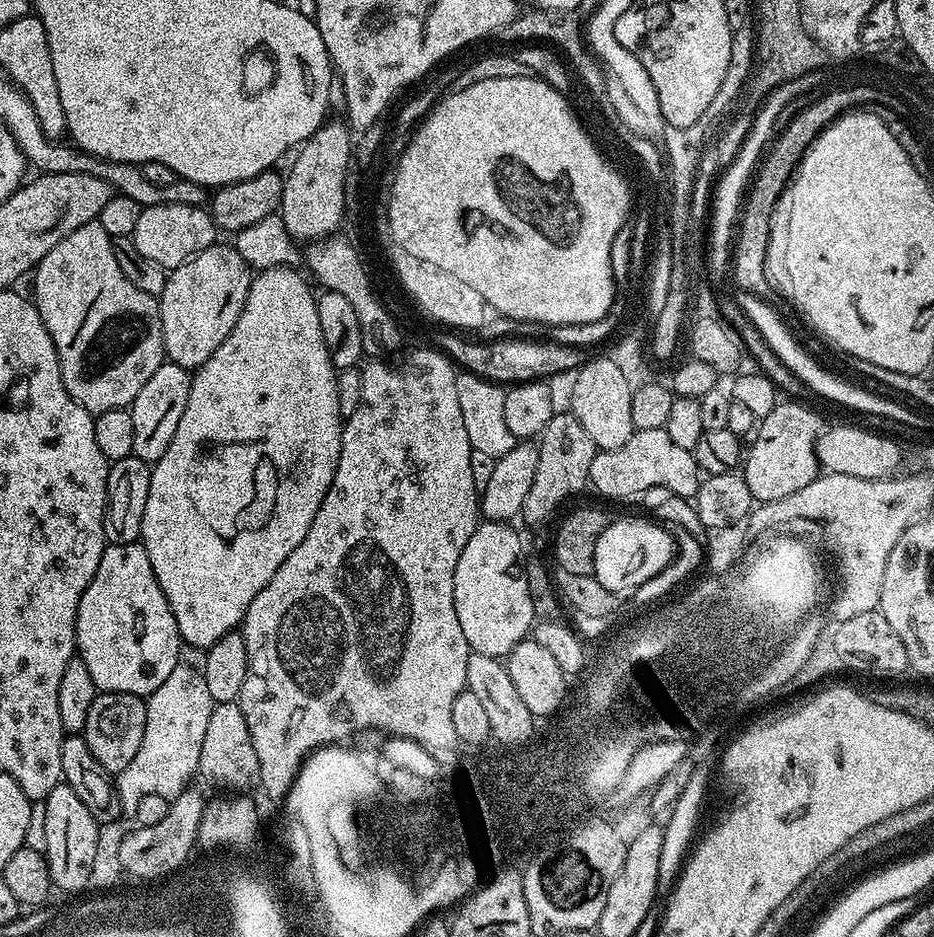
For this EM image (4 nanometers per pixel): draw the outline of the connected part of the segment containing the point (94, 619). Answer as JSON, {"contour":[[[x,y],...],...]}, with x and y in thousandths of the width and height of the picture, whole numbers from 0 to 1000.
{"contour":[[[116,581],[96,625],[92,625],[84,642],[81,656],[81,696],[84,703],[92,707],[92,715],[96,715],[103,735],[157,745],[178,728],[182,715],[194,708],[193,692],[193,673],[186,664],[182,642],[178,642],[178,634],[173,634],[173,625],[169,625],[169,617],[165,617],[165,604],[161,604],[153,581]]]}

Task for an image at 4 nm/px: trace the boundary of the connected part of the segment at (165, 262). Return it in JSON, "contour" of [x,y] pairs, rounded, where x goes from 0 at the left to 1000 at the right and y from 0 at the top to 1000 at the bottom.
{"contour":[[[170,218],[150,223],[140,254],[155,275],[169,280],[169,284],[177,288],[183,288],[232,259],[233,244],[222,221],[212,218]]]}

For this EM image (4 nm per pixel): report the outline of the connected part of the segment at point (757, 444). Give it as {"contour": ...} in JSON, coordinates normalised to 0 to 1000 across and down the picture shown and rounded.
{"contour":[[[833,429],[829,438],[813,449],[804,466],[805,479],[802,482],[800,479],[796,488],[794,507],[799,519],[803,519],[806,535],[836,534],[874,512],[874,475],[880,462],[880,449],[864,430],[857,430],[861,429]]]}

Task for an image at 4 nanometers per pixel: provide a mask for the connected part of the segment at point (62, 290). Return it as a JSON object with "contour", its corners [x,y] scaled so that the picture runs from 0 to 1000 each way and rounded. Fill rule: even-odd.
{"contour":[[[107,238],[86,241],[71,250],[71,254],[55,265],[36,286],[36,323],[60,370],[66,408],[73,419],[100,442],[137,435],[148,416],[161,408],[161,399],[165,399],[165,395],[169,395],[169,391],[178,384],[170,319],[156,314],[156,309],[148,309],[148,305],[131,292],[126,275],[122,275],[120,258],[121,253],[109,245]]]}

